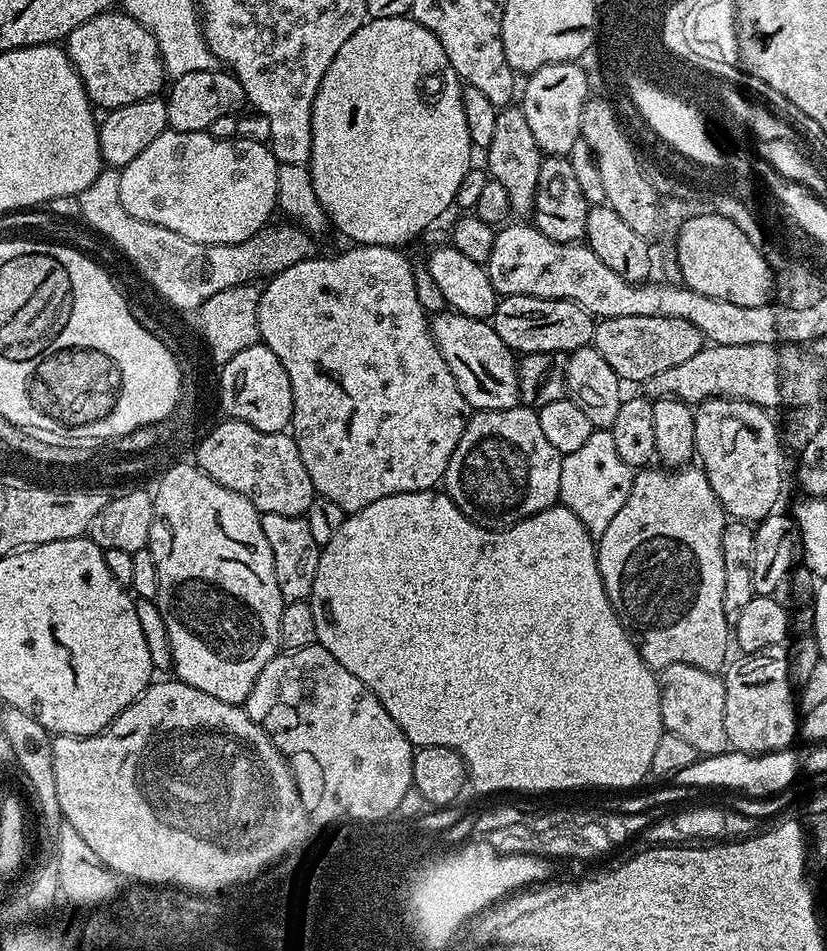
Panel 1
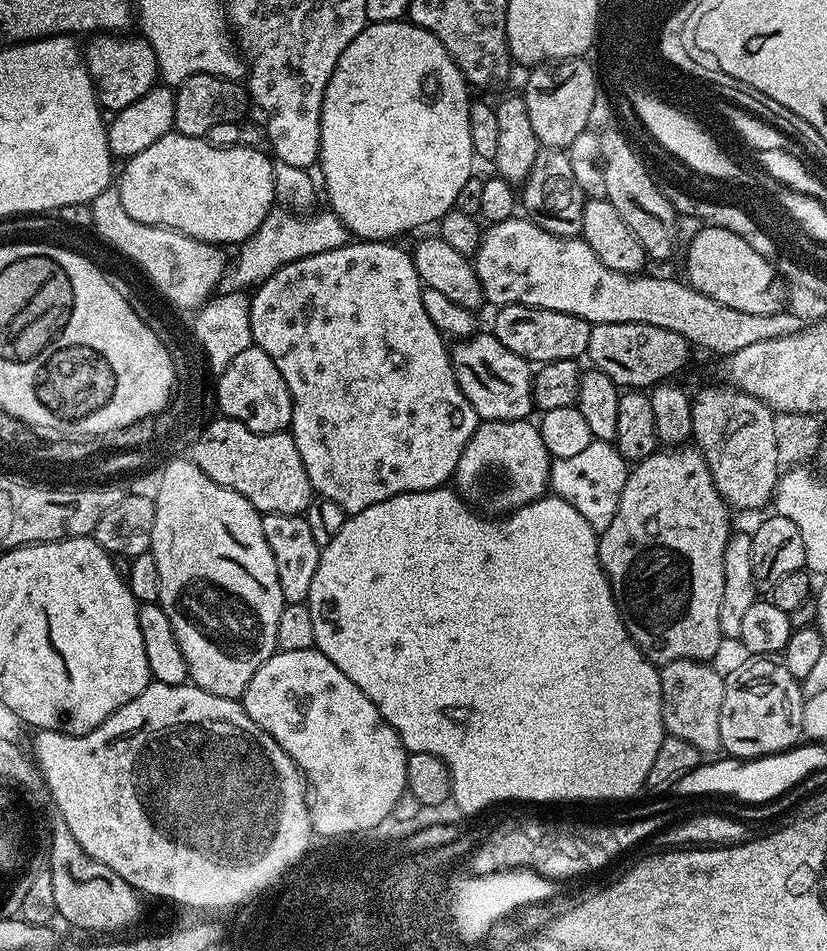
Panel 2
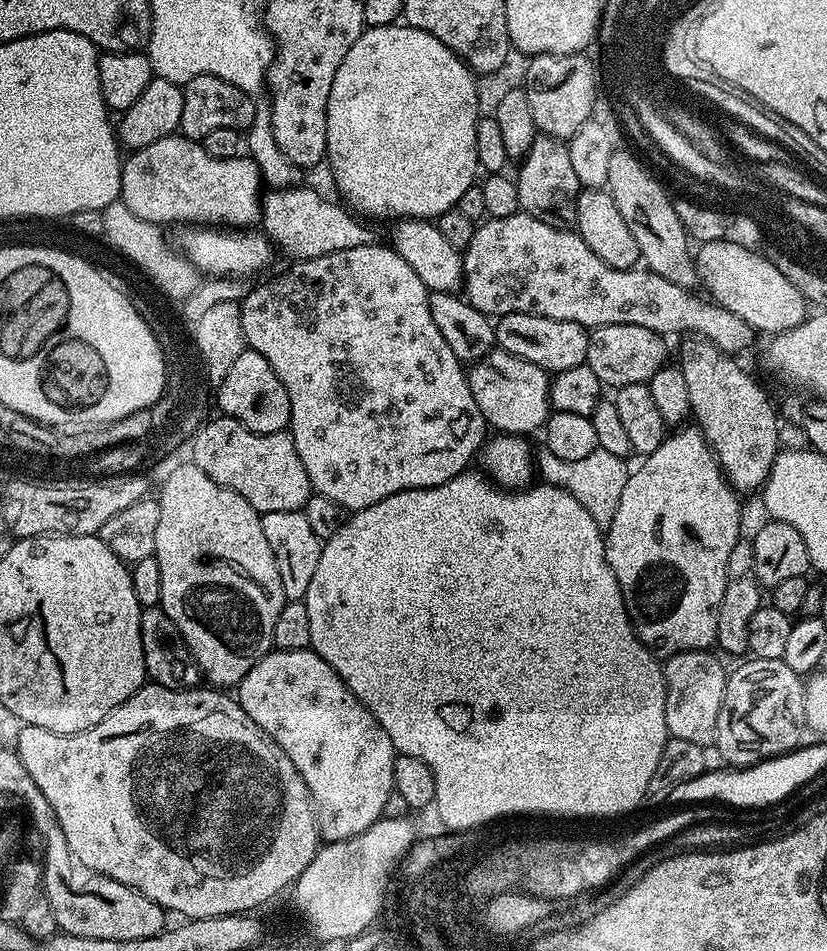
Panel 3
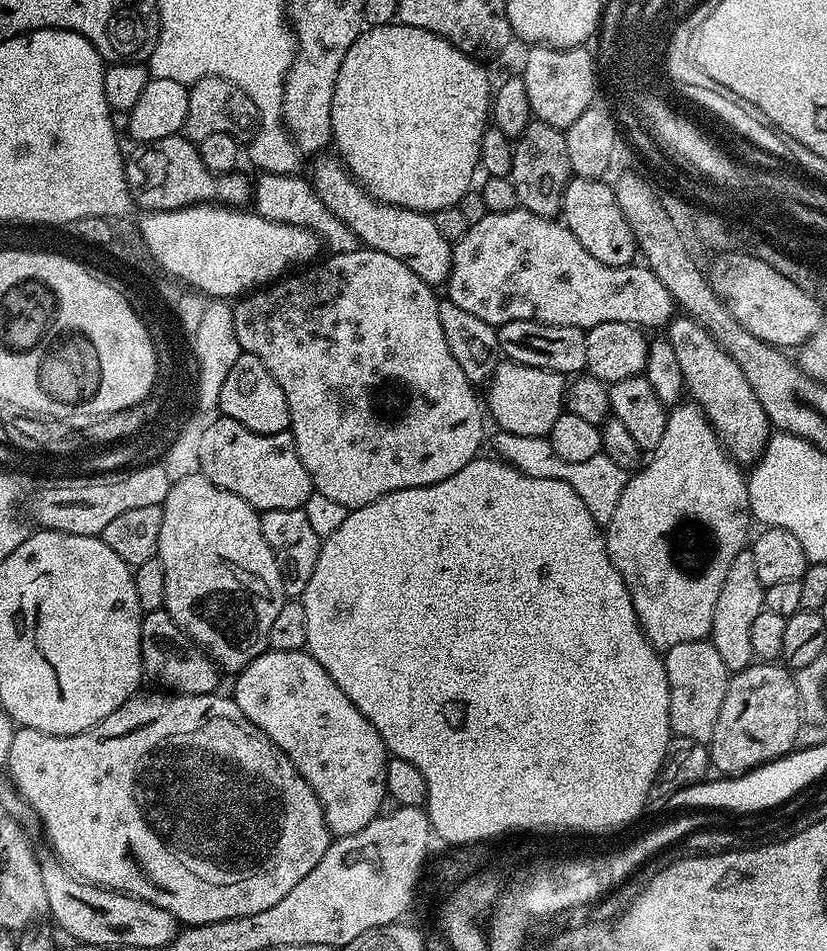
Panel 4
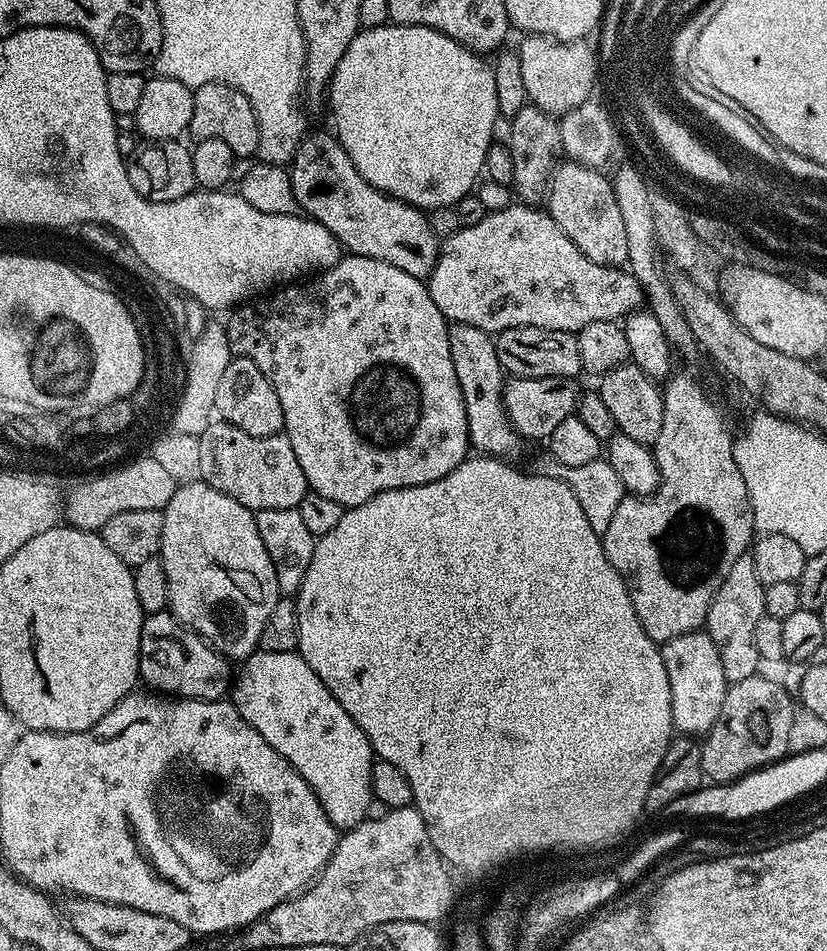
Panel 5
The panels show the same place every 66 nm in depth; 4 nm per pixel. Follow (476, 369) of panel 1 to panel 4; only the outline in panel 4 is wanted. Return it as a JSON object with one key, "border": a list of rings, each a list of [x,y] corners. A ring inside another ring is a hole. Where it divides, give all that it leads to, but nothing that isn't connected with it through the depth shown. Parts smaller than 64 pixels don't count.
{"border":[[[505,359],[497,363],[492,371],[492,379],[487,381],[488,400],[486,396],[486,412],[496,419],[496,428],[510,434],[523,436],[547,436],[566,408],[566,376],[562,372],[551,372],[549,368],[535,368],[525,364],[517,364],[515,360]]]}

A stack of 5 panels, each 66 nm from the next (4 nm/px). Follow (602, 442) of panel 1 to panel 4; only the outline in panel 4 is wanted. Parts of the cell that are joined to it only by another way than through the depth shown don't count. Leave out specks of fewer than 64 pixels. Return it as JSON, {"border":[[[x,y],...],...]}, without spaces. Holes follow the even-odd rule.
{"border":[[[503,430],[495,434],[497,436],[492,440],[492,448],[496,452],[493,453],[504,463],[511,464],[530,478],[550,478],[566,482],[576,491],[578,498],[582,498],[596,524],[607,526],[612,521],[614,510],[618,510],[618,498],[622,498],[622,490],[628,485],[629,478],[629,473],[618,466],[618,462],[603,454],[586,462],[566,462],[566,458],[558,458],[558,453],[554,451],[547,436],[523,436]]]}

